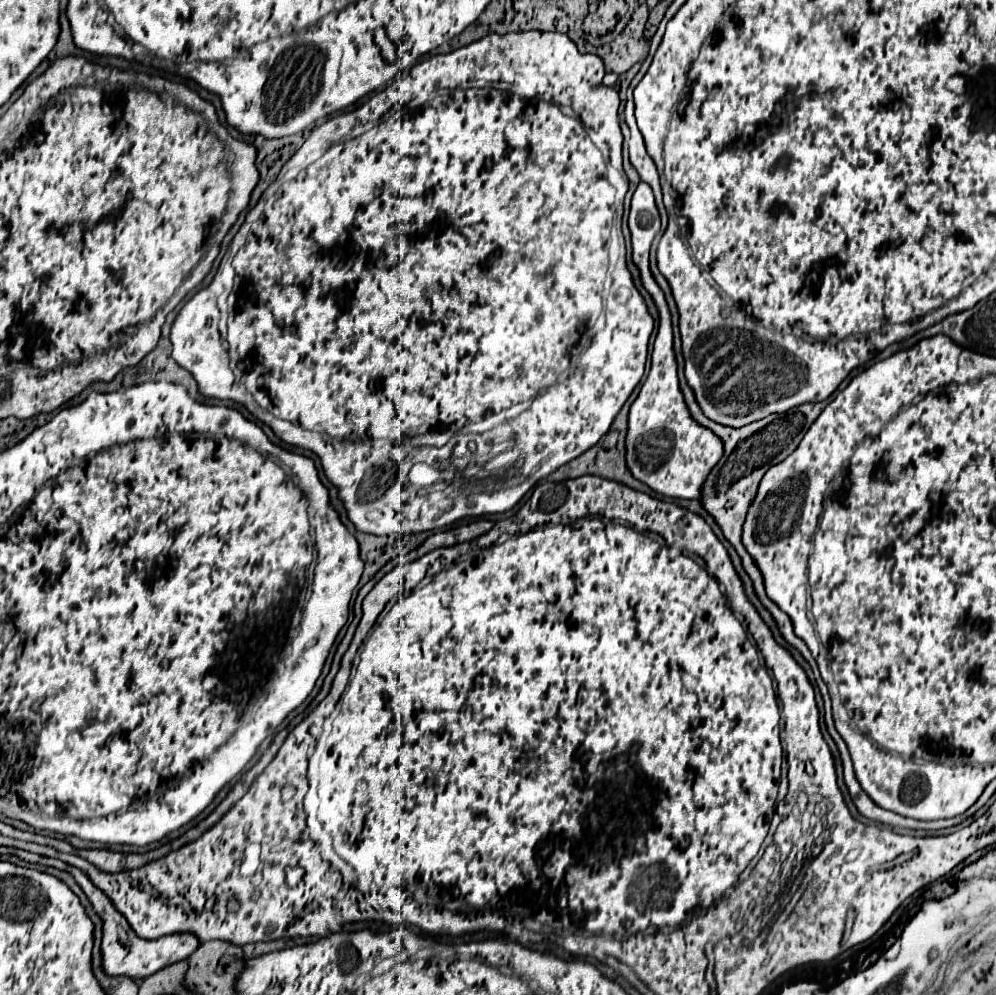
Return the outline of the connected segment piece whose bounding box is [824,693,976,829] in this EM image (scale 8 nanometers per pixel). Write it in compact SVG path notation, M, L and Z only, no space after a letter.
M824 693L824 721L826 721L826 729L828 733L832 735L834 743L838 745L838 751L840 751L840 757L842 757L842 767L844 767L844 783L848 787L848 793L856 805L856 809L872 819L872 821L880 821L880 823L886 823L886 825L896 825L896 827L908 827L908 829L944 829L944 827L954 827L958 823L962 823L964 819L972 817L976 813L976 809L968 809L964 815L960 817L954 817L954 819L942 819L942 821L914 821L914 819L908 819L908 817L902 817L902 815L896 815L892 811L886 811L882 807L878 807L864 791L862 787L858 785L856 777L854 777L854 769L852 769L852 759L848 755L848 747L844 743L844 739L838 735L838 731L834 729L834 721L832 721L832 713L830 713L830 699L826 697Z

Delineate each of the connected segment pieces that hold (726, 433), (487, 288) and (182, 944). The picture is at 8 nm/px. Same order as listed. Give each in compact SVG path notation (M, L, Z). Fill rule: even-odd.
M830 395L826 401L820 403L804 403L798 405L794 409L790 409L784 415L768 415L760 421L754 421L742 429L730 429L724 425L718 425L714 421L710 421L698 407L698 403L686 405L690 409L690 415L694 417L694 421L698 421L698 425L706 425L706 429L710 429L712 433L716 433L722 443L724 443L724 455L722 461L718 461L718 465L710 471L710 477L706 477L704 485L702 485L702 497L700 503L702 507L714 517L714 521L718 523L718 527L722 529L724 537L730 541L730 545L736 549L738 557L742 559L742 567L748 573L748 577L752 579L754 591L758 595L758 599L764 599L764 587L762 587L762 575L758 571L758 567L754 565L752 557L746 553L740 535L742 535L742 523L746 517L746 511L752 503L752 497L758 489L760 479L764 477L766 469L780 463L786 455L790 455L798 441L802 439L802 435L808 431L808 427L816 421L816 417L822 413L822 409L834 399L834 395Z
M540 31L488 35L452 53L434 55L422 63L416 63L406 77L394 79L394 83L390 83L380 93L372 95L368 103L356 109L354 113L338 115L312 131L310 137L282 167L276 178L277 184L281 181L286 182L280 187L280 191L268 197L268 201L262 196L257 205L248 211L244 225L229 244L214 281L206 289L200 289L178 313L170 333L170 341L174 345L172 357L180 367L194 375L200 393L212 399L232 399L236 403L246 405L246 409L262 423L266 423L282 441L320 455L326 477L332 481L334 487L338 487L340 499L344 501L344 507L350 513L348 519L354 523L358 531L372 535L420 533L448 527L464 517L480 517L510 511L528 489L532 489L542 477L552 473L550 465L554 465L556 471L558 467L570 463L572 459L588 451L592 445L596 445L598 439L608 433L614 417L618 415L634 387L640 383L644 375L648 339L654 329L654 321L646 309L642 295L632 283L630 271L626 269L622 217L629 180L623 169L623 135L618 117L620 98L616 89L602 85L605 73L604 63L598 55L580 55L576 45L566 35ZM524 95L534 95L544 101L524 99ZM547 101L556 101L558 105L572 107L574 117L562 115L558 105ZM233 284L234 291L228 301L230 349L227 349L218 329L220 312L216 299L222 293L222 289L233 289ZM228 355L240 369L242 383L248 387L250 393L246 389L236 389L234 373L228 367ZM508 463L512 463L508 467L508 473L488 473L488 469L498 471Z
M192 933L164 935L154 941L136 937L132 943L126 945L126 949L102 949L102 967L108 975L126 975L132 979L144 979L144 977L160 971L166 965L188 959L194 953L194 949L198 949L198 945L200 945L200 941Z

